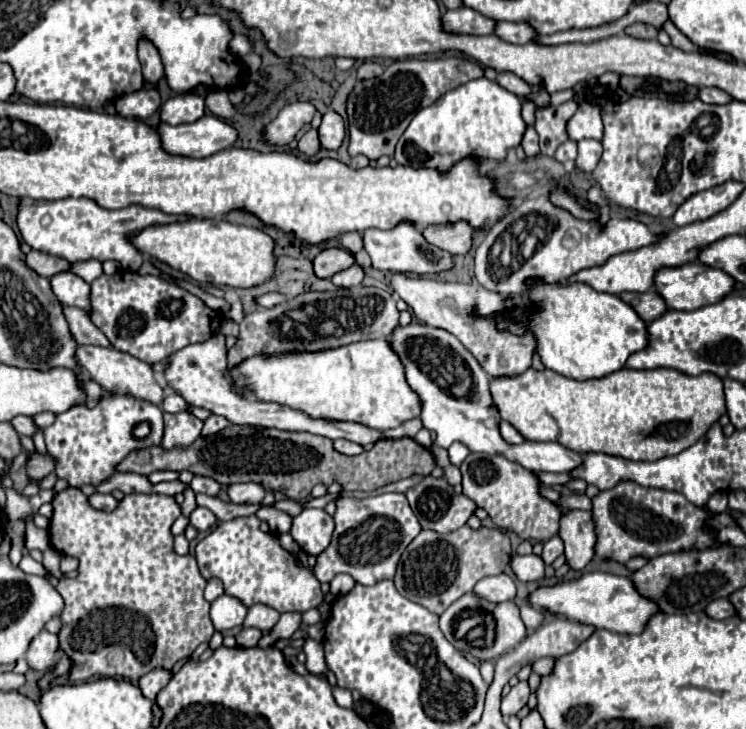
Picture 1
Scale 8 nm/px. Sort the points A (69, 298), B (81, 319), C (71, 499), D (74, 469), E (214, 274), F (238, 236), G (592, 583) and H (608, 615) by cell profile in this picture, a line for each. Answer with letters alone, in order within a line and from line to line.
A
B
C
D
E F
G H

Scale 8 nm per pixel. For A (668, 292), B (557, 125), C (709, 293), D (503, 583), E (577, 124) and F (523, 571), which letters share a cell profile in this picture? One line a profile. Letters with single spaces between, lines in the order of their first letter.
A C
B
D
E
F

